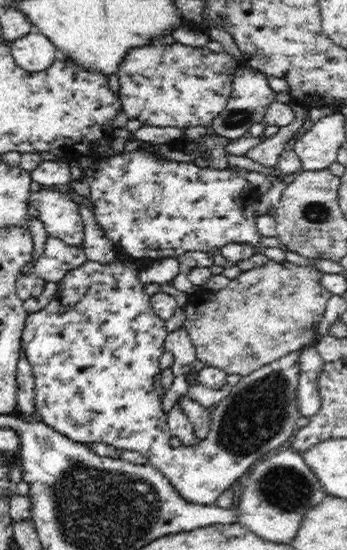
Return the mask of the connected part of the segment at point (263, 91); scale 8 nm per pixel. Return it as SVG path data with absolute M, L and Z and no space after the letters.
M245 64L241 65L240 69L236 70L227 106L224 112L209 124L210 130L224 138L240 138L240 136L244 136L245 132L249 131L251 124L264 122L266 110L277 100L277 93L268 83L268 76L260 70Z

